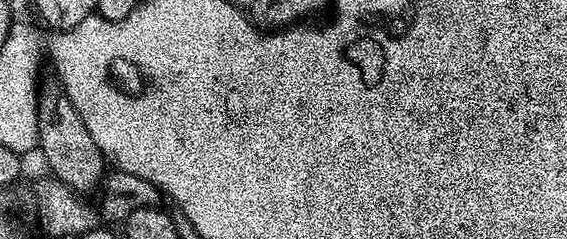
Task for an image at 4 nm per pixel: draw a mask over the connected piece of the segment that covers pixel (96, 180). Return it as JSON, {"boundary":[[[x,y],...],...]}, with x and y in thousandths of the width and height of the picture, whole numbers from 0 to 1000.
{"boundary":[[[99,322],[74,339],[65,402],[65,607],[69,644],[79,657],[86,690],[85,724],[101,757],[118,770],[132,803],[169,799],[180,774],[189,724],[189,665],[175,636],[175,603],[153,552],[146,485],[125,435],[115,377]]]}

